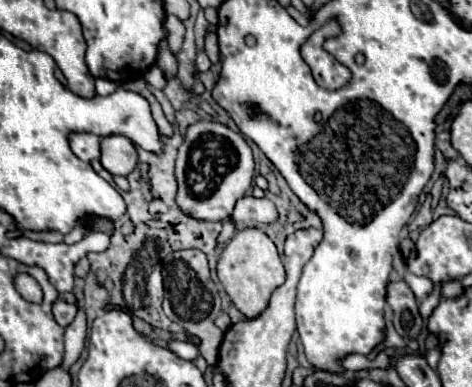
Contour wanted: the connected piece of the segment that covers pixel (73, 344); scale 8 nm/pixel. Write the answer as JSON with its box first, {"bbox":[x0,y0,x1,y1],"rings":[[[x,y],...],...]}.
{"bbox":[61,309,87,369],"rings":[[[79,309],[75,321],[71,325],[67,325],[67,329],[65,329],[65,355],[63,355],[63,363],[61,363],[65,369],[69,369],[81,355],[85,335],[87,335],[87,321],[85,321],[85,313]]]}

